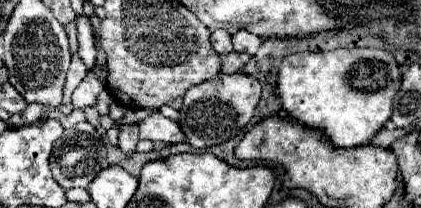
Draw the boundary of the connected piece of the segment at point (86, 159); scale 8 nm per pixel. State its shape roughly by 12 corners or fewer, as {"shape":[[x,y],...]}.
{"shape":[[87,121],[67,129],[49,163],[63,189],[87,189],[107,167]]}

